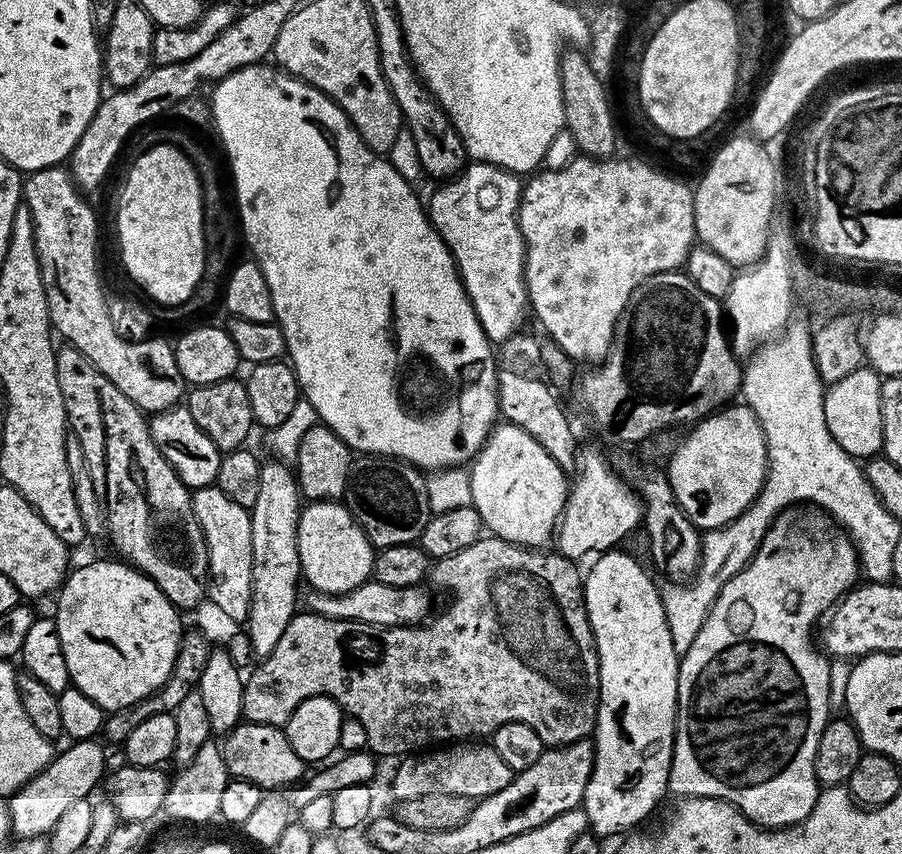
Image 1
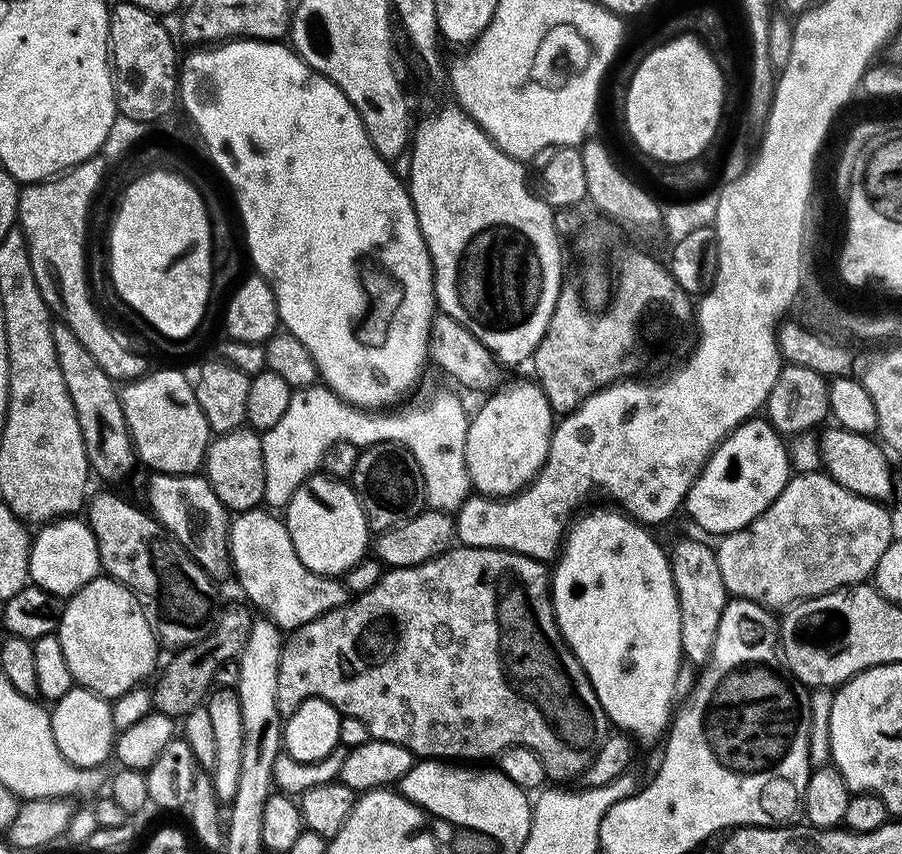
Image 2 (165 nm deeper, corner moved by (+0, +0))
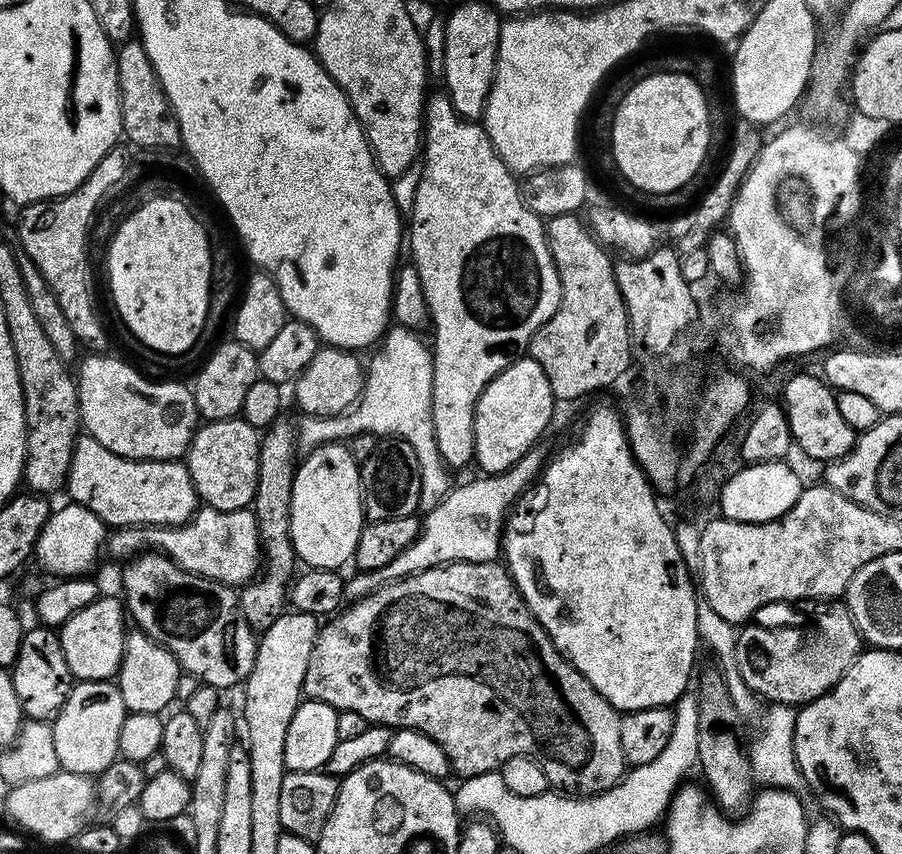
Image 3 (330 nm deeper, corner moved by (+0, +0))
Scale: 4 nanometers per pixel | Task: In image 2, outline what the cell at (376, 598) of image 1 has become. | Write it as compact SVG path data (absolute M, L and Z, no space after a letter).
M263 507L251 508L249 512L241 512L228 525L228 558L232 562L234 580L240 583L242 591L256 608L261 608L263 615L273 620L282 630L295 630L306 626L306 622L314 622L322 614L342 607L348 603L350 593L335 576L320 576L304 565L298 558L298 550L294 550L294 542L288 536L288 525L279 515L265 510Z

